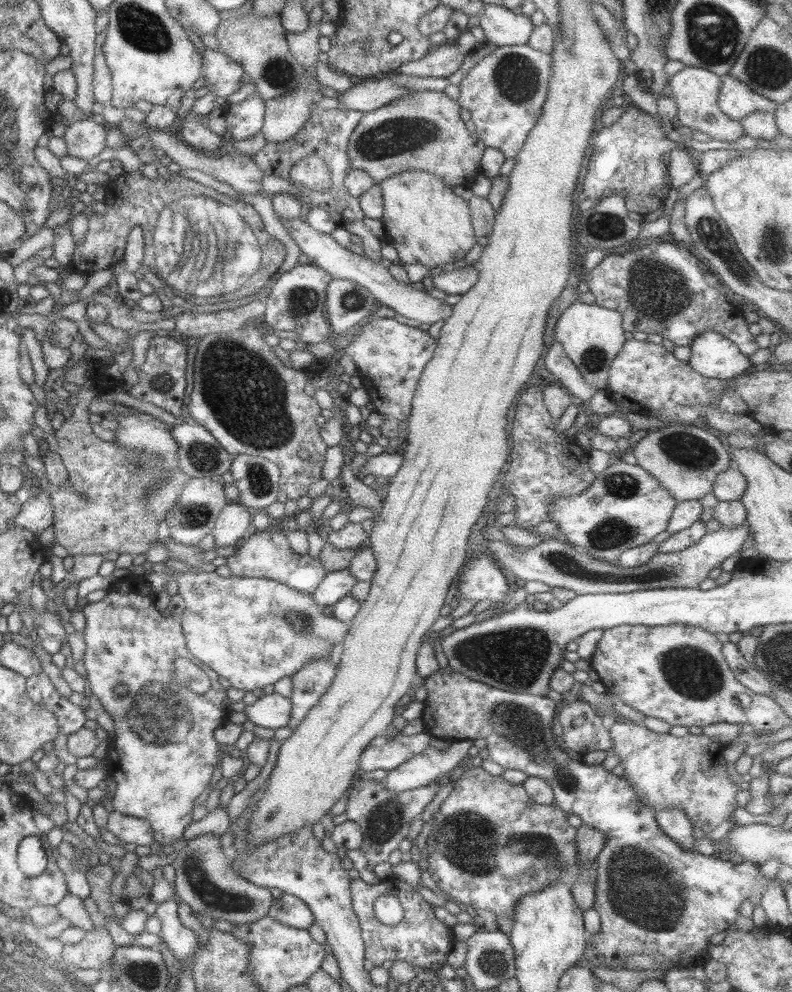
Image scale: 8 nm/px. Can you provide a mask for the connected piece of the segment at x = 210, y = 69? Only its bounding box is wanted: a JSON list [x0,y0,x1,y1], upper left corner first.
[198,48,243,98]

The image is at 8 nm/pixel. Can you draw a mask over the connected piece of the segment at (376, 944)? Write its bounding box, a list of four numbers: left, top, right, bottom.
[349,879,452,970]

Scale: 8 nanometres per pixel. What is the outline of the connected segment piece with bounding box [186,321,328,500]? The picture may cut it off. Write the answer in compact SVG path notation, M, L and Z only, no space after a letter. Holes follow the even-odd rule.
M247 321L241 325L241 329L227 334L207 334L205 337L199 338L197 342L197 351L195 353L194 365L193 365L193 389L189 394L189 403L186 406L187 414L190 416L190 422L200 424L205 430L211 433L211 436L215 438L217 444L232 456L238 454L250 454L251 456L260 456L269 462L275 463L275 466L280 468L280 487L279 492L283 500L297 500L301 496L307 495L307 490L313 482L321 479L321 465L323 464L323 455L327 450L327 445L320 440L319 427L315 425L315 417L319 415L320 409L316 404L313 397L307 396L303 392L305 386L305 380L307 378L303 370L293 370L291 366L284 365L275 357L273 349L263 342L262 338L267 334L267 329L264 325L256 324L254 321ZM299 450L305 450L308 452L309 458L307 460L299 458L297 452Z

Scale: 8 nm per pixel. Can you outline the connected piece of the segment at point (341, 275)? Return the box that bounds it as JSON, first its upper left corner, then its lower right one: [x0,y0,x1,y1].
[278,218,451,325]

